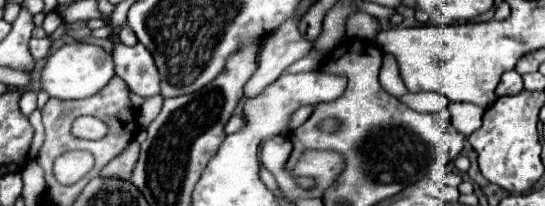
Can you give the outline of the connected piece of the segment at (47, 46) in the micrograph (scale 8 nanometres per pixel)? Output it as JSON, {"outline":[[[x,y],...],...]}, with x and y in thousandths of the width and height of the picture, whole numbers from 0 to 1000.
{"outline":[[[81,180],[81,189],[55,189],[55,257],[59,277],[70,296],[77,277],[84,277],[95,238],[95,189]]]}

